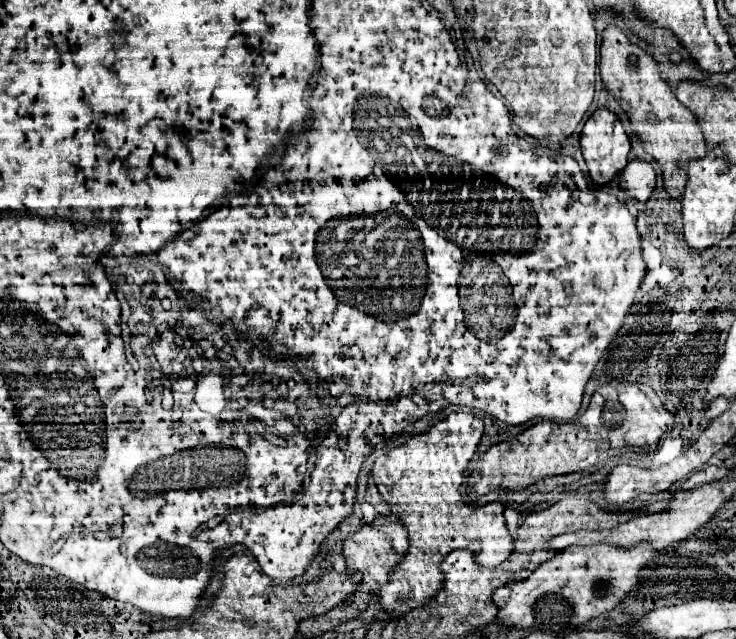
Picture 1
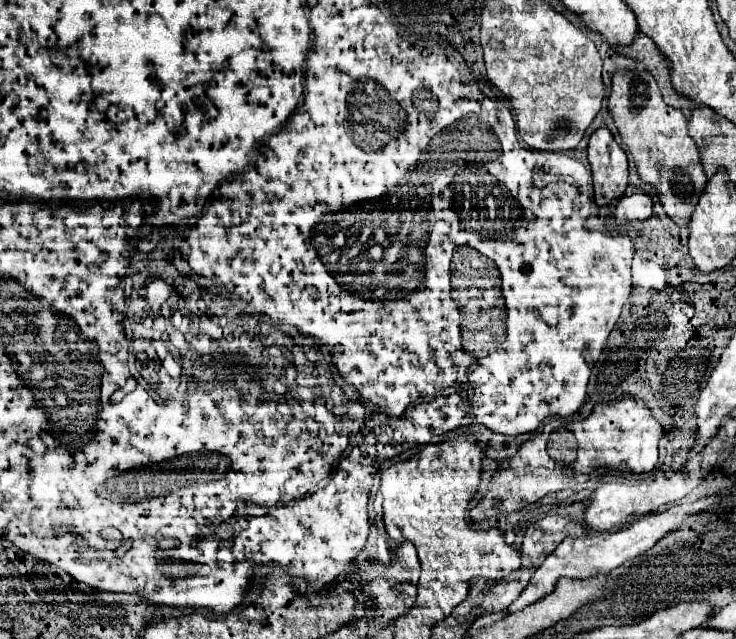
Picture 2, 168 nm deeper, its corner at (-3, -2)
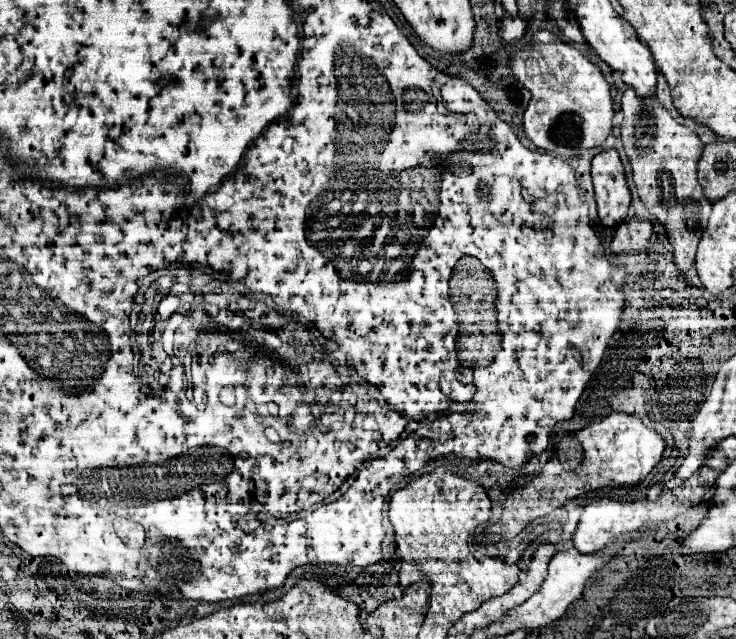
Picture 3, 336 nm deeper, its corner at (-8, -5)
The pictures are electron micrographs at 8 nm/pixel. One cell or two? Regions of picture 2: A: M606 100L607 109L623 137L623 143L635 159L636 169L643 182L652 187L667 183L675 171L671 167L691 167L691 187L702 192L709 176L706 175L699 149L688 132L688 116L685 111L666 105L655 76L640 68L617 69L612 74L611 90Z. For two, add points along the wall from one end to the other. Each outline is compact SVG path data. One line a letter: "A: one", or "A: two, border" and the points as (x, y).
A: one

